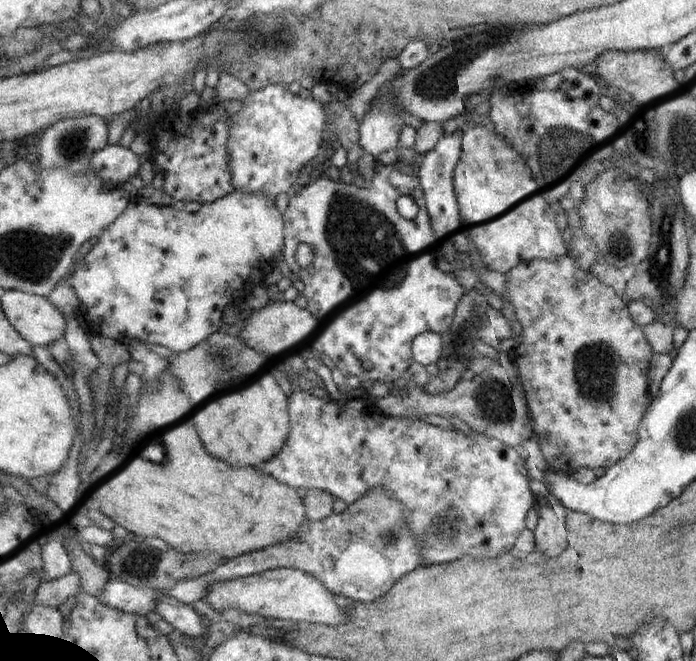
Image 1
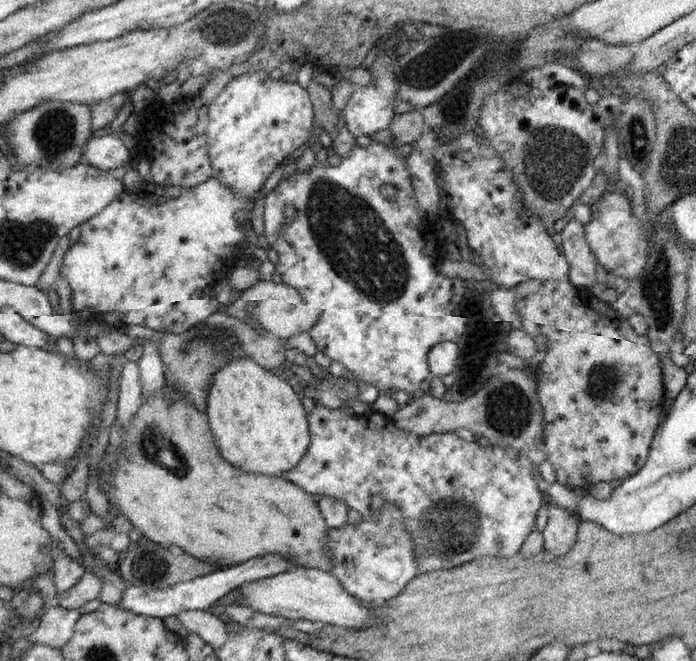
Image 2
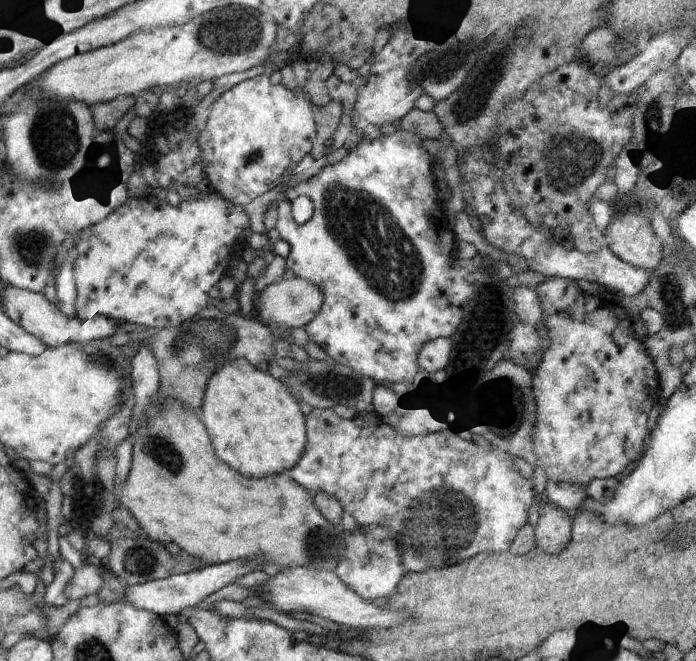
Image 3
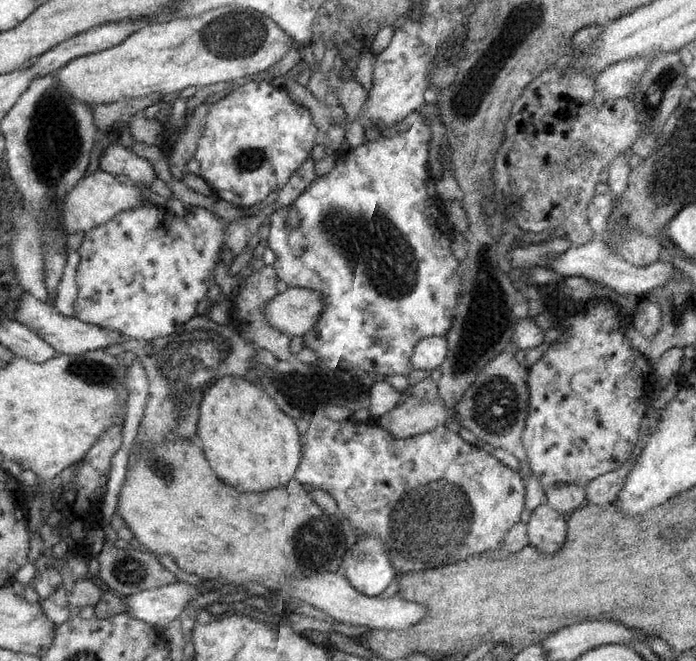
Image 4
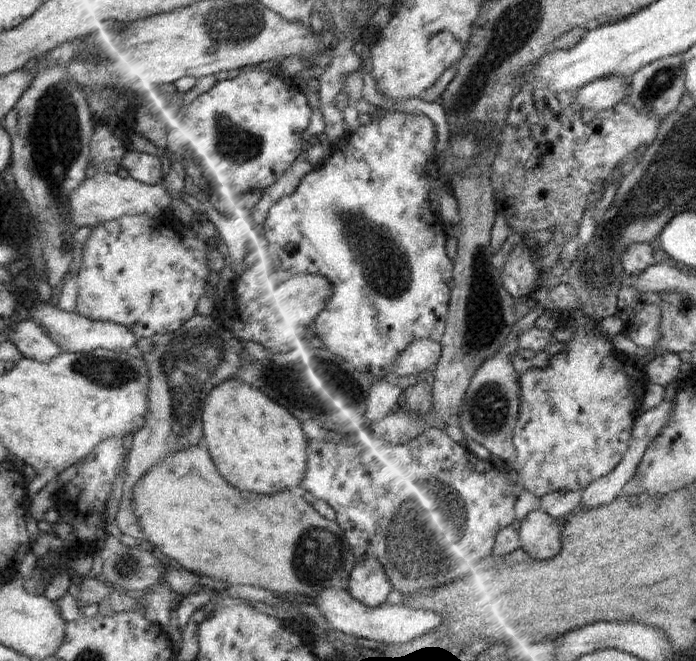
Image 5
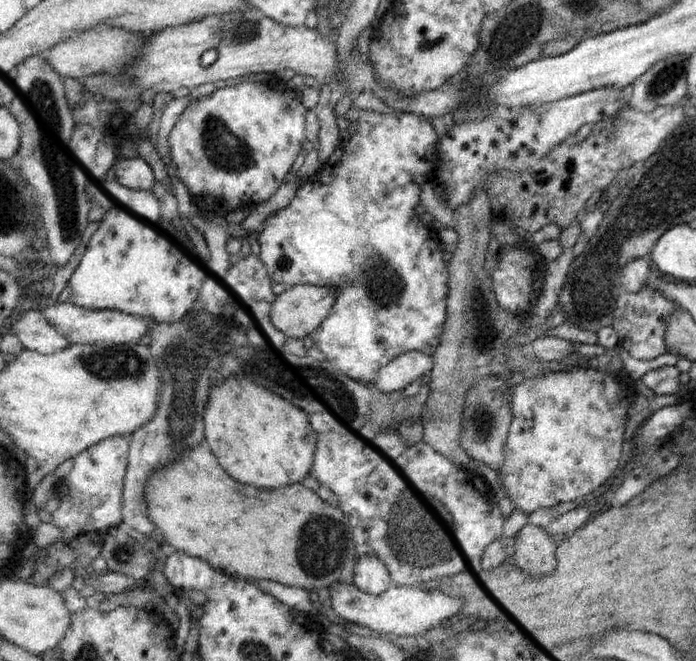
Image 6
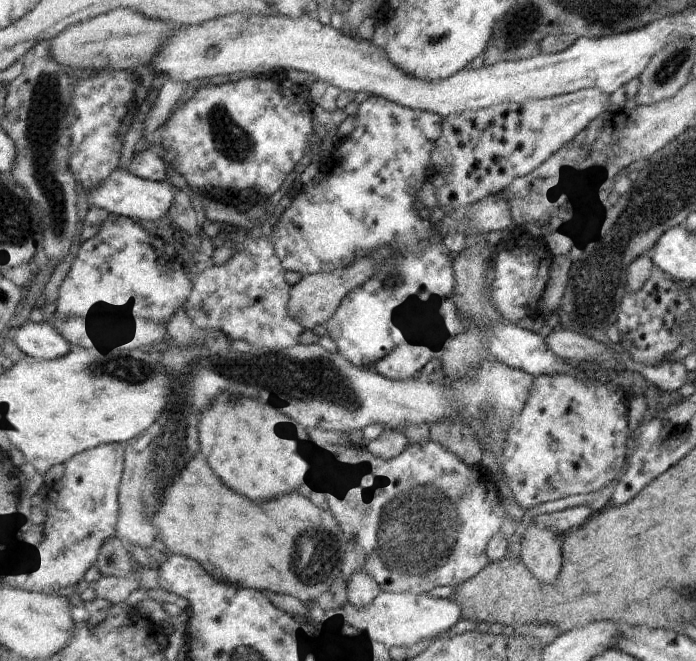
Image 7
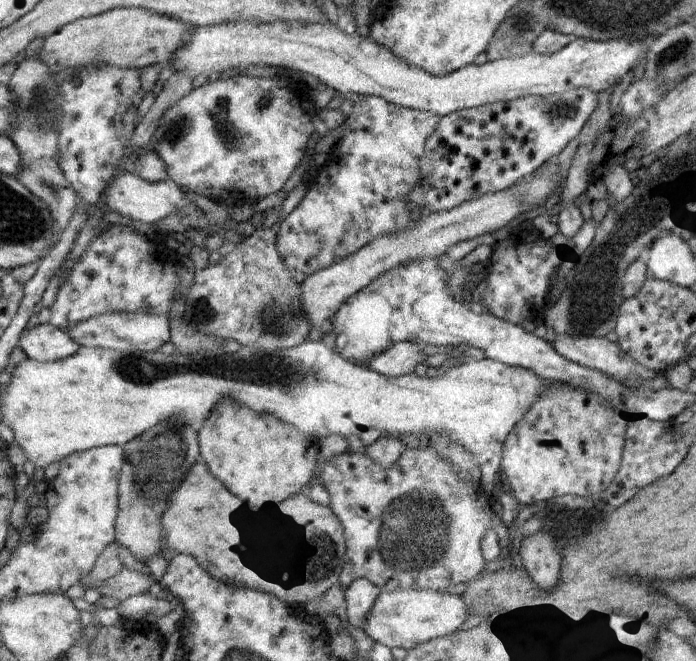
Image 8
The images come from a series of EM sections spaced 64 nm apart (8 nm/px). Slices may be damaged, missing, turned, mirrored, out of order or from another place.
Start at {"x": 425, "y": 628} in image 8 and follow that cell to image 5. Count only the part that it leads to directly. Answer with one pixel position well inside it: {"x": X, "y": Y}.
{"x": 391, "y": 624}

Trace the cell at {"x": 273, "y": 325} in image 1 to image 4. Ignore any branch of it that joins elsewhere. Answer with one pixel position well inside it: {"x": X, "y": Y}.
{"x": 295, "y": 313}

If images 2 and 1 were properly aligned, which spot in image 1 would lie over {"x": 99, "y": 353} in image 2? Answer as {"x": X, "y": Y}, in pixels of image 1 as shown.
{"x": 97, "y": 369}

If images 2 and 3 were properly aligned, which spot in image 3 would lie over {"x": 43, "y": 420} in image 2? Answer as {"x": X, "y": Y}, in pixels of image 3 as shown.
{"x": 38, "y": 416}

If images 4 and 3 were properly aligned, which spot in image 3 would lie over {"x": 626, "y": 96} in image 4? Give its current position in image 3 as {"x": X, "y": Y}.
{"x": 630, "y": 99}

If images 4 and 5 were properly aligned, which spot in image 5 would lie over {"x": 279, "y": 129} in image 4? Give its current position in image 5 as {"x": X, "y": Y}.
{"x": 277, "y": 118}

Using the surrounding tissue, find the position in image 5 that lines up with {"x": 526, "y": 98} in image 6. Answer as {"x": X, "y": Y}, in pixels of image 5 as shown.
{"x": 527, "y": 90}

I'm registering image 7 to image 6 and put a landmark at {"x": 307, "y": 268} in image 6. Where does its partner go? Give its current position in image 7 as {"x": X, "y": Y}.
{"x": 317, "y": 259}

